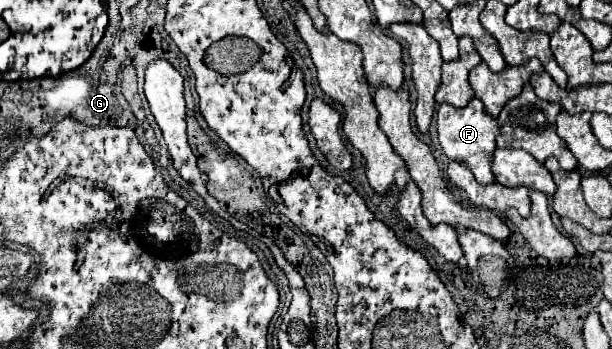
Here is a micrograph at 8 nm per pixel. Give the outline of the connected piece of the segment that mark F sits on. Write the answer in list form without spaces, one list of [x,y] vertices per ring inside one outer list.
[[[473,98],[463,108],[439,106],[439,110],[437,110],[437,132],[439,132],[439,144],[443,148],[443,154],[449,160],[465,162],[471,168],[471,172],[475,174],[479,184],[495,182],[495,176],[491,172],[491,154],[495,150],[495,138],[499,134],[499,126],[497,126],[497,120],[493,116],[487,116],[481,100]]]

